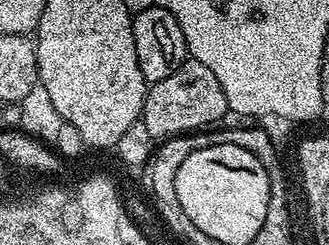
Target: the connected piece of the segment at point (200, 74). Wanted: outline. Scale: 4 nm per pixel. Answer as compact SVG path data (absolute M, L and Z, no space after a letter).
M189 59L180 64L174 75L166 75L166 79L151 82L147 86L142 119L152 138L167 139L211 130L211 125L218 124L229 113L226 91L222 91L222 83L218 83L214 71L210 71L206 63Z

